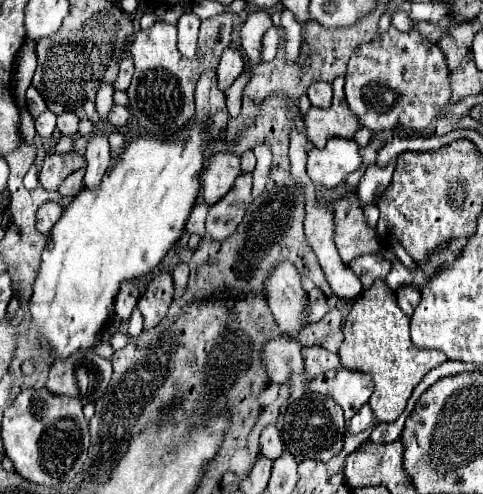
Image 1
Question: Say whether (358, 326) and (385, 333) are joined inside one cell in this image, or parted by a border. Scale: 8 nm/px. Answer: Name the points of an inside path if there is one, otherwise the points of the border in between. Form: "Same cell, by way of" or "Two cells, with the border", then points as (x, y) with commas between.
Same cell, by way of (371, 324)

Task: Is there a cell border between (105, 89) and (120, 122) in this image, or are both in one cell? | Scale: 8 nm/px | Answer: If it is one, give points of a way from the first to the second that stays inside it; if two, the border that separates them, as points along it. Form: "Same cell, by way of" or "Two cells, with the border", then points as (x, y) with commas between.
Two cells, with the border (106, 122), (108, 114), (110, 113), (113, 104)

